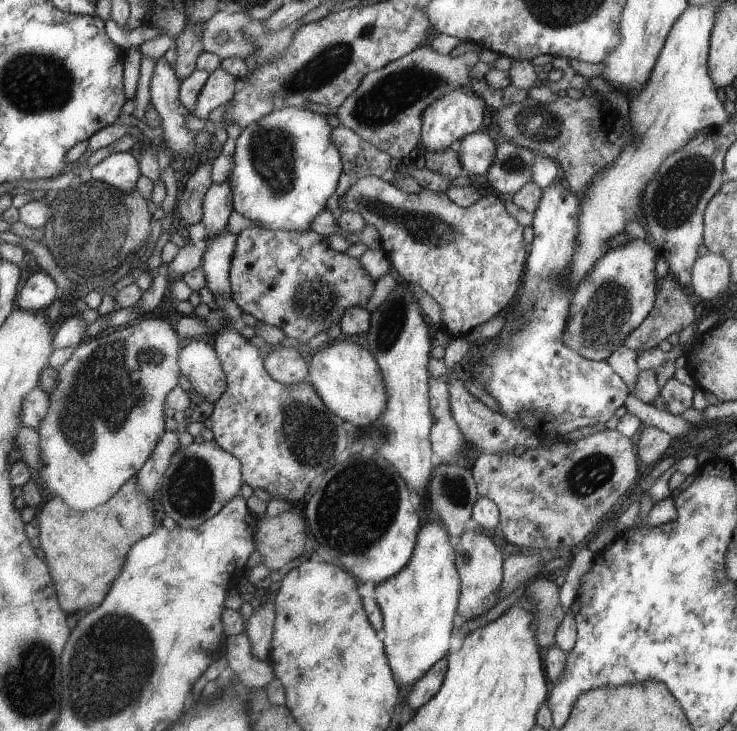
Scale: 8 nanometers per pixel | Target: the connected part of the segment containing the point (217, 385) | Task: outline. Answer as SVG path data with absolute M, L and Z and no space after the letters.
M191 339L186 342L180 355L183 375L188 377L193 390L203 396L204 400L213 404L227 392L227 373L221 364L218 353L214 352L214 349L204 340Z

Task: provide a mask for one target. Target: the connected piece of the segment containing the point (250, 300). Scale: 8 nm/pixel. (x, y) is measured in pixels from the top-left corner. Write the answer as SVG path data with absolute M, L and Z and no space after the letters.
M258 224L237 236L230 279L233 301L243 312L307 343L334 324L339 325L352 307L365 307L376 286L360 260L330 248L326 237L316 231L272 230Z

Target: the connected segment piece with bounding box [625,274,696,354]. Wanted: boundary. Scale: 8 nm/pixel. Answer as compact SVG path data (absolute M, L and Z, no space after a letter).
M668 274L659 280L659 294L651 314L627 336L625 344L639 354L645 350L652 350L652 348L658 347L662 340L666 340L670 334L680 333L682 328L686 329L686 326L690 326L694 320L696 320L696 310L692 306L690 294L684 290L682 283Z

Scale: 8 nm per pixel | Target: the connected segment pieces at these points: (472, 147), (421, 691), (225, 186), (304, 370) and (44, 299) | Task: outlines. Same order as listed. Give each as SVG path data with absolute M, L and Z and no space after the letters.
M473 132L460 139L460 148L457 152L461 166L470 172L470 175L482 176L488 172L495 159L497 146L492 138L484 132Z
M444 657L411 686L406 694L406 702L414 712L423 707L438 692L442 686L447 666L447 657Z
M228 180L221 184L212 183L203 200L203 222L206 227L204 241L219 235L227 228L228 218L235 210L233 188Z
M276 347L267 356L267 371L281 383L298 385L308 380L309 365L295 347Z
M34 272L24 282L23 291L19 295L20 310L24 312L40 312L48 310L48 306L58 300L60 292L54 280L46 272Z

